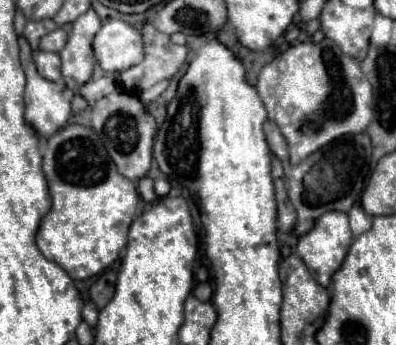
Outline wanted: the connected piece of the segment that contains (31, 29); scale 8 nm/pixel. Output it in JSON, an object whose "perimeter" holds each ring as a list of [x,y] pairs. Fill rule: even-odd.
{"perimeter":[[[44,19],[44,21],[28,21],[26,29],[24,29],[24,37],[28,39],[28,43],[32,45],[32,49],[38,49],[38,43],[44,35],[48,35],[50,31],[58,29],[58,25],[52,19]]]}

